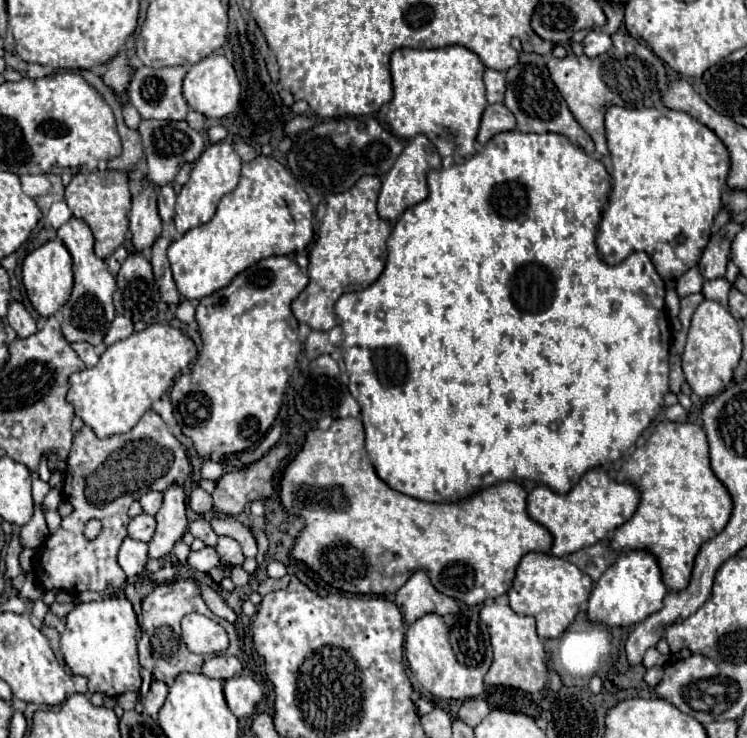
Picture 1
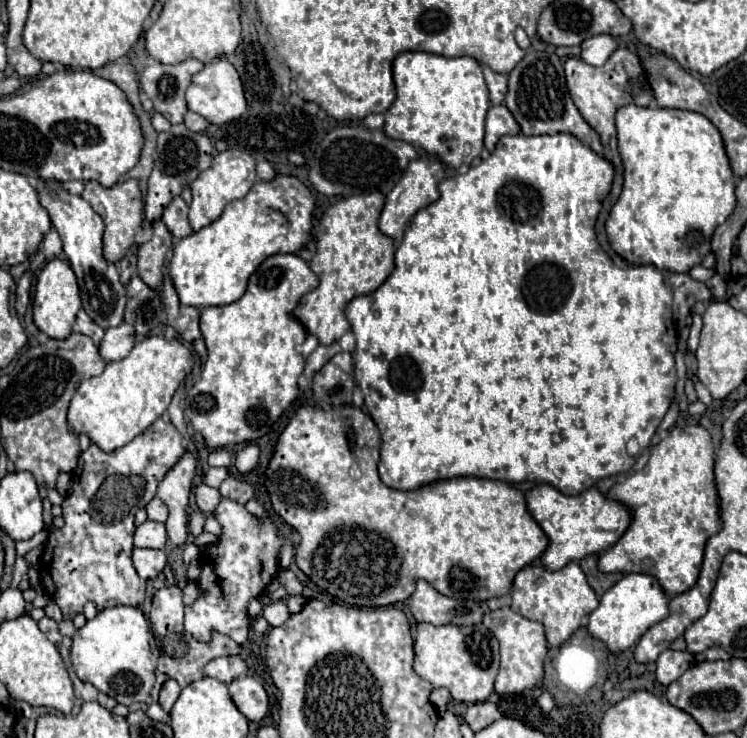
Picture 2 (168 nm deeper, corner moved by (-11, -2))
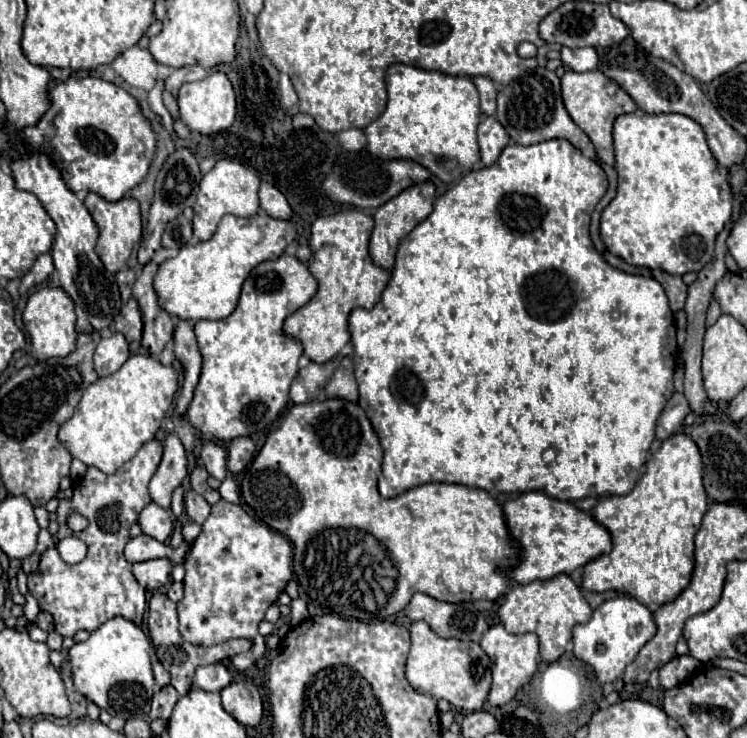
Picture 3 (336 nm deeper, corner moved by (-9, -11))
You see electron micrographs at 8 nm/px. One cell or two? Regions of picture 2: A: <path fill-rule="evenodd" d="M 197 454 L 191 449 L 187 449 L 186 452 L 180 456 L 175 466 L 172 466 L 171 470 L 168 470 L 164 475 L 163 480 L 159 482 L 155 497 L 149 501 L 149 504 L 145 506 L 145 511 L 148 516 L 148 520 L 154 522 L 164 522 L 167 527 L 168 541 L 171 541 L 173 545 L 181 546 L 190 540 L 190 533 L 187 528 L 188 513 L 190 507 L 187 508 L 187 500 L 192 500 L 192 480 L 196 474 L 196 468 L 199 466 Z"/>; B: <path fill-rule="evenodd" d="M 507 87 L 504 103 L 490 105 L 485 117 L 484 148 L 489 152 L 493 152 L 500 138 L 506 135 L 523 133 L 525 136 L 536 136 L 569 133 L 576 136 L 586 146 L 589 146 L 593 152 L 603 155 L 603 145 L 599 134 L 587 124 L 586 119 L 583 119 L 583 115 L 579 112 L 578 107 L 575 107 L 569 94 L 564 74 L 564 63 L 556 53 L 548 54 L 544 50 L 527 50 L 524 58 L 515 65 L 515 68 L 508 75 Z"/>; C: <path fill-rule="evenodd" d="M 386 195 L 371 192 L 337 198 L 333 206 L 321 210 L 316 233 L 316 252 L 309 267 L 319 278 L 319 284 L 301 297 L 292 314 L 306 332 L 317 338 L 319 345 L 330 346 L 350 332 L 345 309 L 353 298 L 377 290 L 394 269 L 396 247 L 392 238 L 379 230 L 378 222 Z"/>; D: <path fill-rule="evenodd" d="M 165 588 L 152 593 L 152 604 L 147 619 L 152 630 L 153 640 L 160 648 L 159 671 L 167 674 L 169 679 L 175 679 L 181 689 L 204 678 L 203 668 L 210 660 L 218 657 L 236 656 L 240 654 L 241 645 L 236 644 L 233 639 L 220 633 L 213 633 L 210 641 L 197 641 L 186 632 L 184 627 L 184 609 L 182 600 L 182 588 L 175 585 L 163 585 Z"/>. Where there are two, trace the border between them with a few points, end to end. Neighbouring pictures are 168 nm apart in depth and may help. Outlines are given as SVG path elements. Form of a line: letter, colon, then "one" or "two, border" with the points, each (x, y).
A: two, border (156, 494), (167, 508), (167, 517), (164, 523)
B: two, border (504, 103), (519, 126), (520, 132)
C: one
D: one

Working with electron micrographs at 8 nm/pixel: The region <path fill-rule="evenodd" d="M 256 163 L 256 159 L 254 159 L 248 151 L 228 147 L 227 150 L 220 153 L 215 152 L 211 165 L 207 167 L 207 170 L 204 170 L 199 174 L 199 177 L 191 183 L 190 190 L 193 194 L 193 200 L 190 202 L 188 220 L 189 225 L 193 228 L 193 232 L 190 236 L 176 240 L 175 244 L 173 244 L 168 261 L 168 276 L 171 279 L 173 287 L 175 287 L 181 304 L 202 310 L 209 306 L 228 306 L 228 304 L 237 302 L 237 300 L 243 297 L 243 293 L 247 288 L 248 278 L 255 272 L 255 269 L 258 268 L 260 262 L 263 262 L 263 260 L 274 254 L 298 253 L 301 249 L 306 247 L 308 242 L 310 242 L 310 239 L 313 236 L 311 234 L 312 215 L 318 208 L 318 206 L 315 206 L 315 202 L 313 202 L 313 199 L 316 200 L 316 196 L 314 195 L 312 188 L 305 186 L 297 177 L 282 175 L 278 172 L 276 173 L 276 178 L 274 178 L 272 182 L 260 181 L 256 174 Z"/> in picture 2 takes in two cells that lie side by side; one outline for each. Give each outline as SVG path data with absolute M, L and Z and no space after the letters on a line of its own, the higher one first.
M228 147L220 153L215 152L211 165L204 170L199 177L191 183L190 190L193 194L188 212L189 225L194 232L198 232L212 222L215 222L227 203L232 200L240 200L259 181L256 174L256 159L241 149Z
M276 173L272 182L258 181L245 197L227 203L221 216L198 232L176 240L168 261L168 276L185 306L200 310L209 306L228 306L243 297L248 278L258 268L260 262L274 254L298 253L312 238L312 215L317 210L316 196L312 188L305 186L294 176Z

